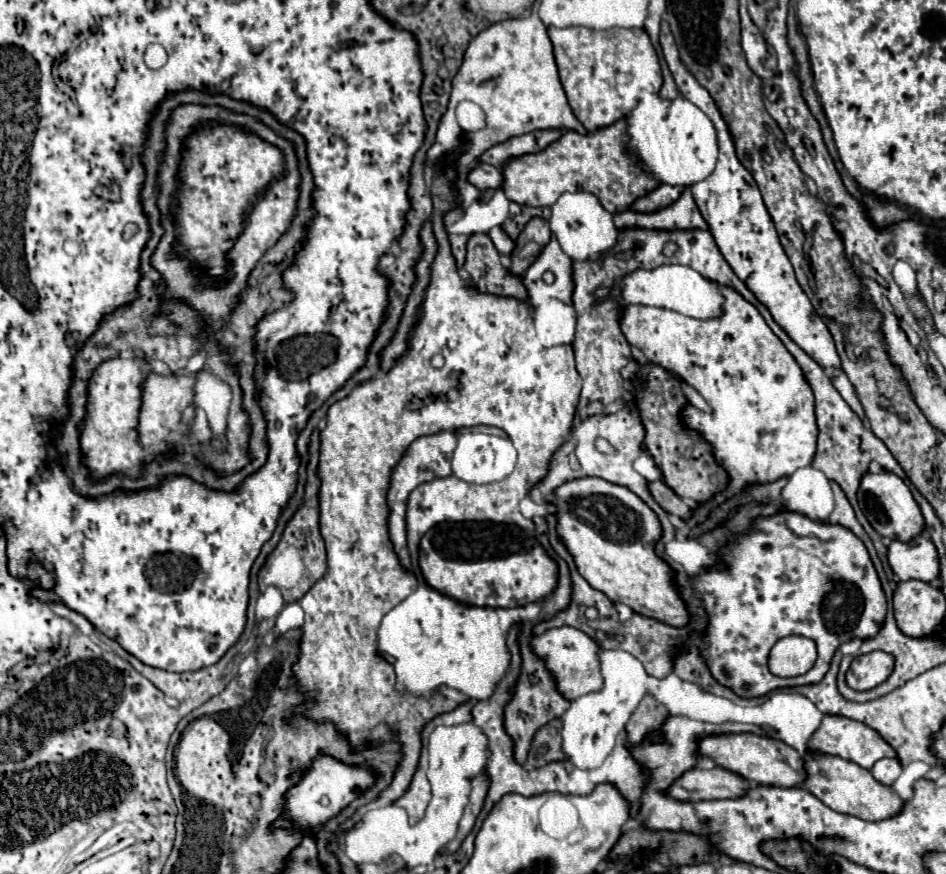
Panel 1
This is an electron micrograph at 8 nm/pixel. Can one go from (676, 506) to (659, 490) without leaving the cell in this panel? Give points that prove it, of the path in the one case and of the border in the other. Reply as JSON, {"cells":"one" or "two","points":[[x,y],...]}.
{"cells":"one","points":[[666,501]]}

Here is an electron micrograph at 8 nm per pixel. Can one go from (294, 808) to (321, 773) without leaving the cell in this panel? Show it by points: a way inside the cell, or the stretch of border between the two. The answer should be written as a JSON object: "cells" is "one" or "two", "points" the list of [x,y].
{"cells":"one","points":[[311,797]]}

